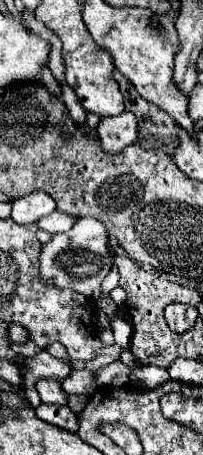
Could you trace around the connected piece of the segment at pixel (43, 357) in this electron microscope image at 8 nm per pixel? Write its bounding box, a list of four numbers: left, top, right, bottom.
[18,351,70,387]

